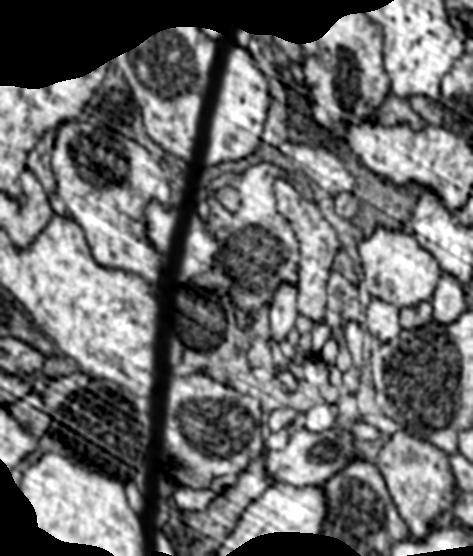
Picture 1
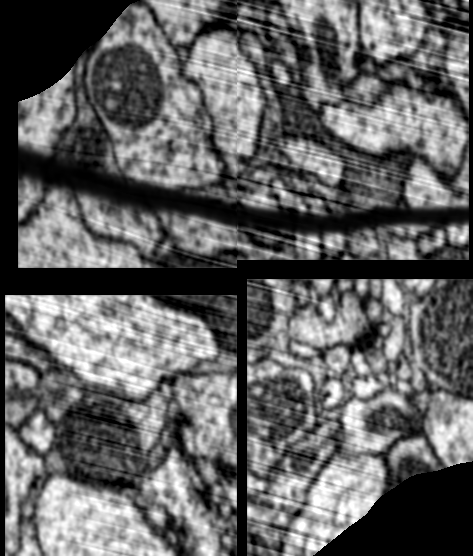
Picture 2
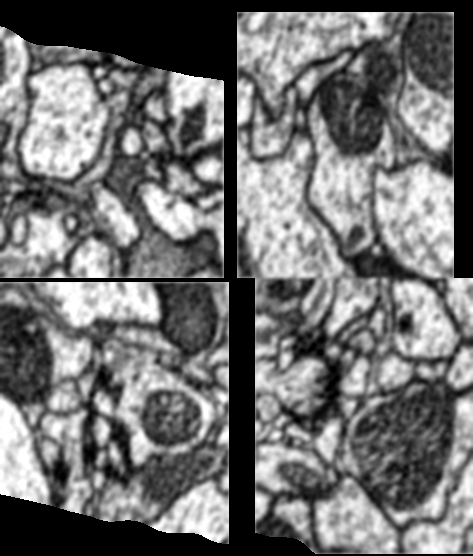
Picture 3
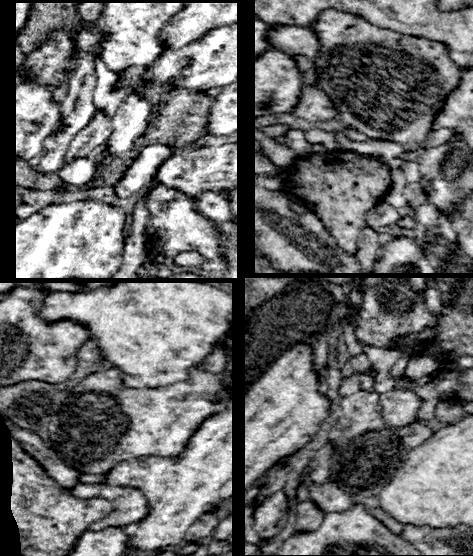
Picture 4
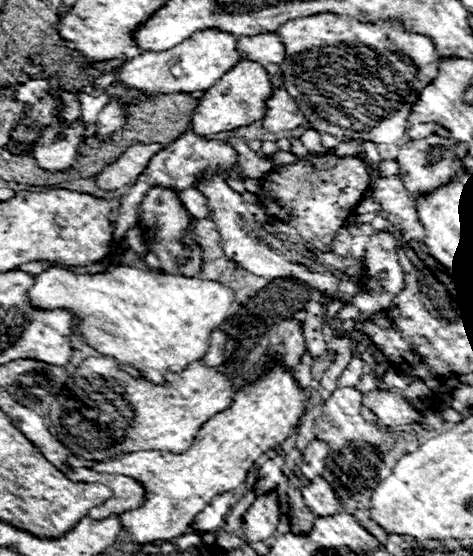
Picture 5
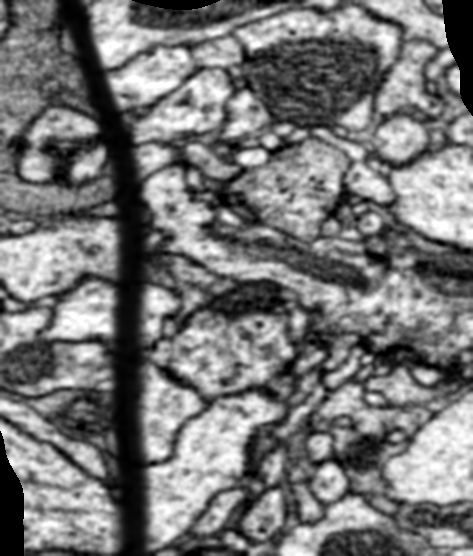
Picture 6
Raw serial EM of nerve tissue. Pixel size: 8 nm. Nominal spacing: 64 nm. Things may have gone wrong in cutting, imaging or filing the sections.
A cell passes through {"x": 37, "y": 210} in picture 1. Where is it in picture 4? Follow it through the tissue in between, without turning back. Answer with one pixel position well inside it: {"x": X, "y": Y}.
{"x": 128, "y": 505}

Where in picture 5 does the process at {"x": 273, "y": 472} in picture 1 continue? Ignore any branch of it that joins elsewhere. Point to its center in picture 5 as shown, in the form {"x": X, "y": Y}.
{"x": 423, "y": 164}

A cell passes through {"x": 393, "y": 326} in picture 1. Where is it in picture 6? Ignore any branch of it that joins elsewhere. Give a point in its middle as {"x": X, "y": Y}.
{"x": 246, "y": 113}

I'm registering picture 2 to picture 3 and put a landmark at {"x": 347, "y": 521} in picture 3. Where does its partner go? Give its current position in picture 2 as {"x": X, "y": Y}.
{"x": 460, "y": 432}

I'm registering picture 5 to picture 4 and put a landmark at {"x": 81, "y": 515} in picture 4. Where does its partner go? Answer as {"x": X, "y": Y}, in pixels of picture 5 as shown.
{"x": 85, "y": 498}

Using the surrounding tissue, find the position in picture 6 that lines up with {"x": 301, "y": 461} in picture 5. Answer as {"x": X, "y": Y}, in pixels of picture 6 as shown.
{"x": 304, "y": 458}

